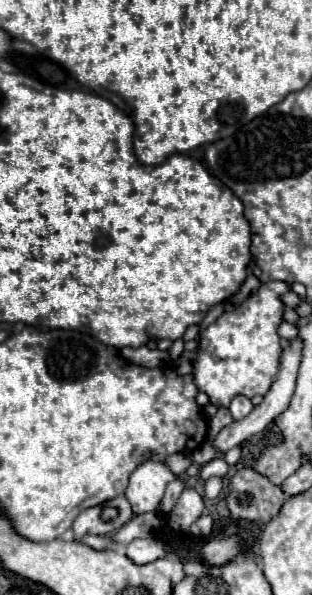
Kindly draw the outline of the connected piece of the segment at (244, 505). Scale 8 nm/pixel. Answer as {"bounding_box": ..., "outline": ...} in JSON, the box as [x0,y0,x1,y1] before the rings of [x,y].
{"bounding_box":[225,468,287,524],"outline":[[[241,468],[229,480],[229,494],[225,498],[227,508],[237,520],[251,520],[267,524],[273,520],[287,496],[265,476],[251,468]]]}

